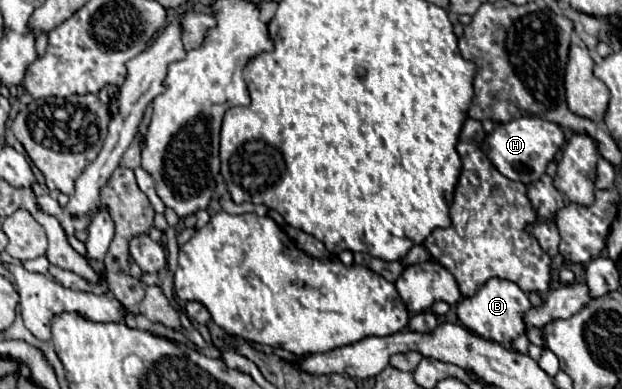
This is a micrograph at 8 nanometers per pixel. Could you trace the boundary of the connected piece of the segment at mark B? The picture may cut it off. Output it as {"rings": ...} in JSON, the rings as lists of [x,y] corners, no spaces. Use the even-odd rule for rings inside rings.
{"rings":[[[489,279],[475,297],[467,297],[463,301],[459,301],[457,305],[457,315],[459,321],[473,333],[477,333],[479,337],[487,339],[487,341],[495,341],[501,345],[507,345],[509,341],[513,341],[515,337],[525,333],[525,323],[523,317],[525,313],[531,309],[531,303],[527,299],[527,295],[513,283],[507,279]]]}

